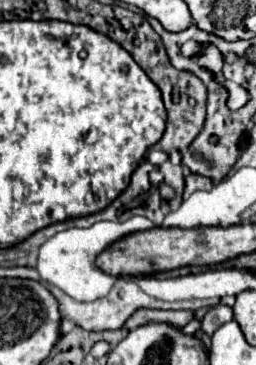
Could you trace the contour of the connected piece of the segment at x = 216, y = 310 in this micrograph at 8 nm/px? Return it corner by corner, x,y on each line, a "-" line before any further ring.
218,304
218,306
214,306
214,308
210,308
210,310
206,312
206,316
204,316
204,320
202,320
202,330
204,330
206,334
214,334
216,328
220,328
220,326
226,324
226,322
230,322
232,318
234,318
232,308
230,308
230,306
224,306
224,304

